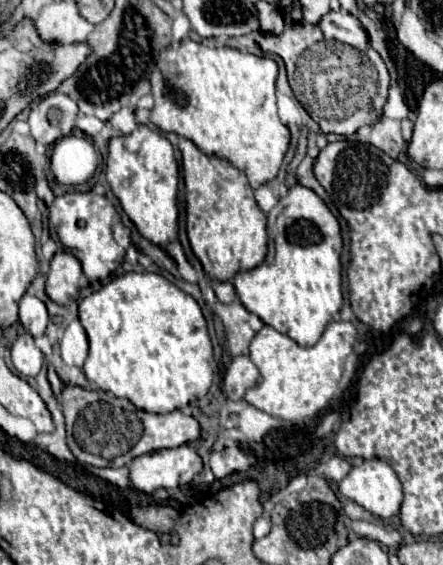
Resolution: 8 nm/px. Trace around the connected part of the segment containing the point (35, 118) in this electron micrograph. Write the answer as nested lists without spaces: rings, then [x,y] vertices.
[[[50,93],[40,103],[32,105],[32,111],[28,115],[32,137],[44,145],[56,143],[60,137],[70,133],[76,121],[76,113],[76,101],[62,93]]]

